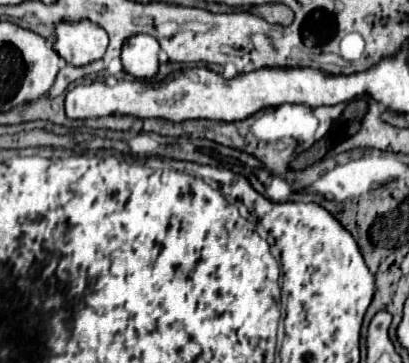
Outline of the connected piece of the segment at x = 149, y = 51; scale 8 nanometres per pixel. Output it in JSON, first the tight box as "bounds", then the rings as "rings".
{"bounds":[121,33,159,79],"rings":[[[145,33],[131,35],[125,39],[125,43],[121,47],[123,69],[127,73],[131,73],[133,77],[149,79],[159,69],[157,53],[159,53],[159,43],[155,37],[145,35]]]}

